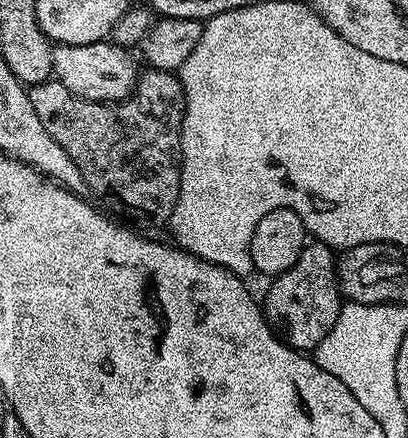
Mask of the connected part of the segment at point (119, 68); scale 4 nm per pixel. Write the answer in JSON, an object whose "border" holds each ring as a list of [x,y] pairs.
{"border":[[[106,39],[86,45],[53,45],[53,77],[75,95],[88,101],[124,101],[137,86],[139,68],[133,62],[134,54],[121,45]]]}

